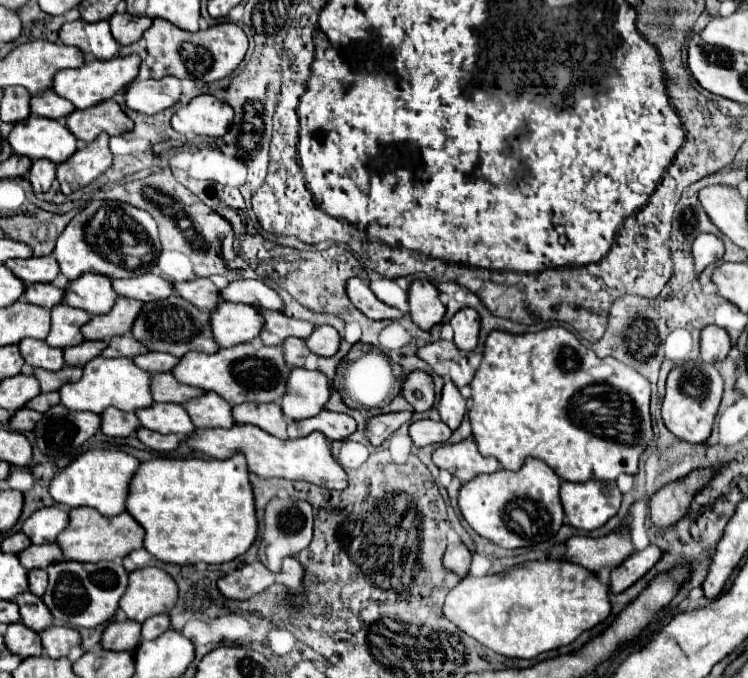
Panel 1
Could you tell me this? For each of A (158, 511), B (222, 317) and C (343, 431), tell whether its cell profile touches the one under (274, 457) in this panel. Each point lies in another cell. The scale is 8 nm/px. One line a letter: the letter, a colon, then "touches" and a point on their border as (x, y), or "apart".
A: touches (230, 457)
B: apart
C: touches (318, 431)

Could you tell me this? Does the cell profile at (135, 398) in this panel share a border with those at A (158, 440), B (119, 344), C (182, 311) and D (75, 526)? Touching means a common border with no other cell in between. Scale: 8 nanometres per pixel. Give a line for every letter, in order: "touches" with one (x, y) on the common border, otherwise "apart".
A: apart
B: touches (116, 357)
C: apart
D: apart

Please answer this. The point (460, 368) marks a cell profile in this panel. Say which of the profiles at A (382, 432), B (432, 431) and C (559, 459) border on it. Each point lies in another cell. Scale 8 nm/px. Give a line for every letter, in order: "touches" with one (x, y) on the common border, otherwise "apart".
A: apart
B: apart
C: touches (473, 377)

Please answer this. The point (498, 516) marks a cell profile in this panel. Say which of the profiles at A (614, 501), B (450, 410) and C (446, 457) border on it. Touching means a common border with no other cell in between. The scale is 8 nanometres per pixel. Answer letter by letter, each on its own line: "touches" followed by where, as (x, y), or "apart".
A: touches (561, 503)
B: apart
C: touches (480, 474)

